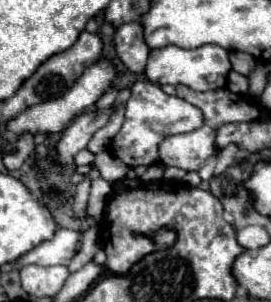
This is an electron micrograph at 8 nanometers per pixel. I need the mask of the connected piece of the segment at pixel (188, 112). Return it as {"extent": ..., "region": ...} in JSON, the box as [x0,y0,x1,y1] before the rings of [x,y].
{"extent":[108,81,202,167],"region":[[[138,81],[132,85],[132,95],[126,103],[126,117],[122,129],[110,141],[108,149],[116,159],[120,159],[128,167],[152,165],[158,163],[158,143],[164,137],[176,133],[190,133],[200,125],[202,125],[202,111],[198,107],[176,95],[166,95],[156,83]]]}

